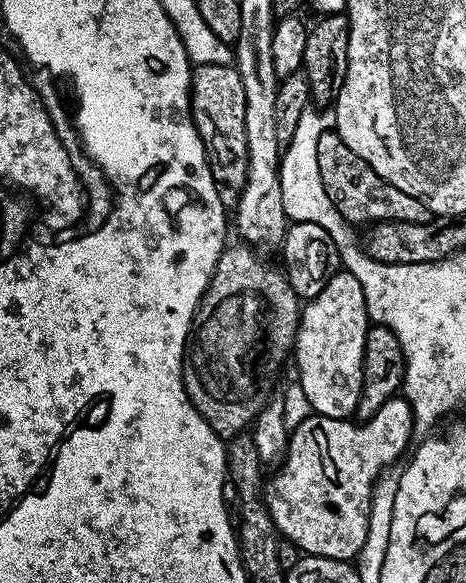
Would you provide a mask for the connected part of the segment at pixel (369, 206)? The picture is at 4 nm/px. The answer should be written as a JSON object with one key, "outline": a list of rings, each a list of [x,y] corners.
{"outline":[[[325,130],[318,138],[318,171],[322,174],[322,186],[330,194],[330,202],[342,214],[349,225],[364,226],[378,220],[397,220],[398,222],[426,222],[432,219],[432,212],[418,198],[402,194],[398,186],[390,186],[370,165],[362,162],[335,130]]]}

